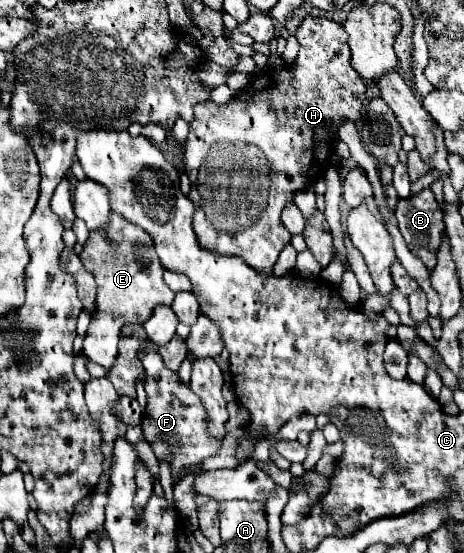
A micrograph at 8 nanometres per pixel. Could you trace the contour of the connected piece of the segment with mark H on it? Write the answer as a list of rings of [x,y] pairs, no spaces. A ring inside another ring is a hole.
[[[306,16],[296,30],[300,42],[294,64],[284,68],[266,68],[250,84],[232,96],[228,104],[196,104],[190,122],[190,134],[184,144],[184,168],[190,176],[190,200],[196,206],[194,232],[200,244],[212,252],[240,256],[256,272],[272,272],[280,250],[290,244],[290,232],[280,220],[280,212],[292,202],[294,192],[314,184],[330,166],[332,128],[362,118],[366,86],[350,66],[348,32],[336,20],[326,16]]]

